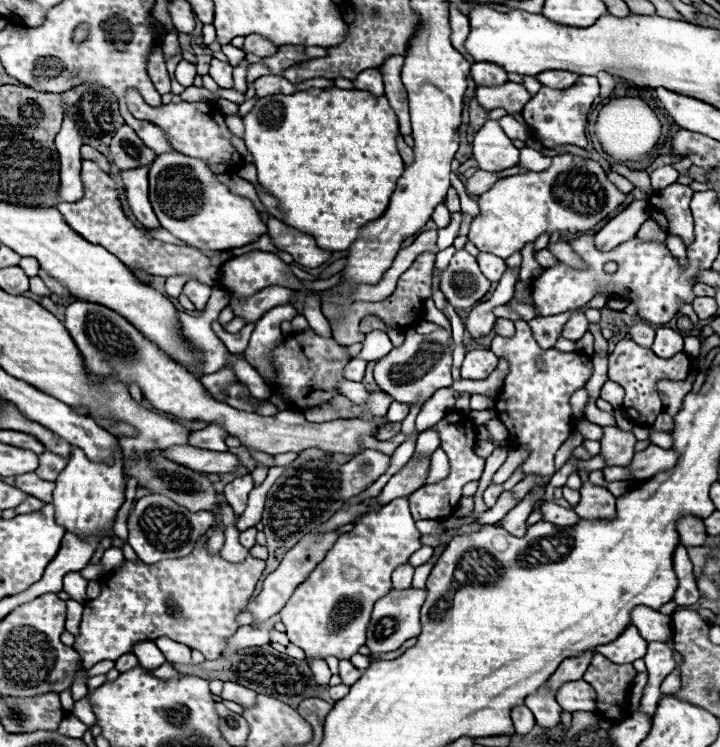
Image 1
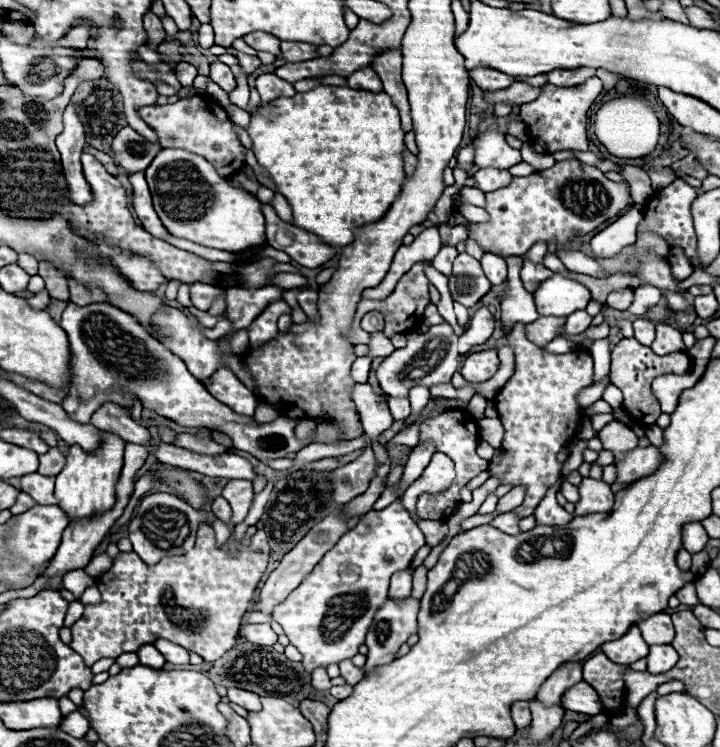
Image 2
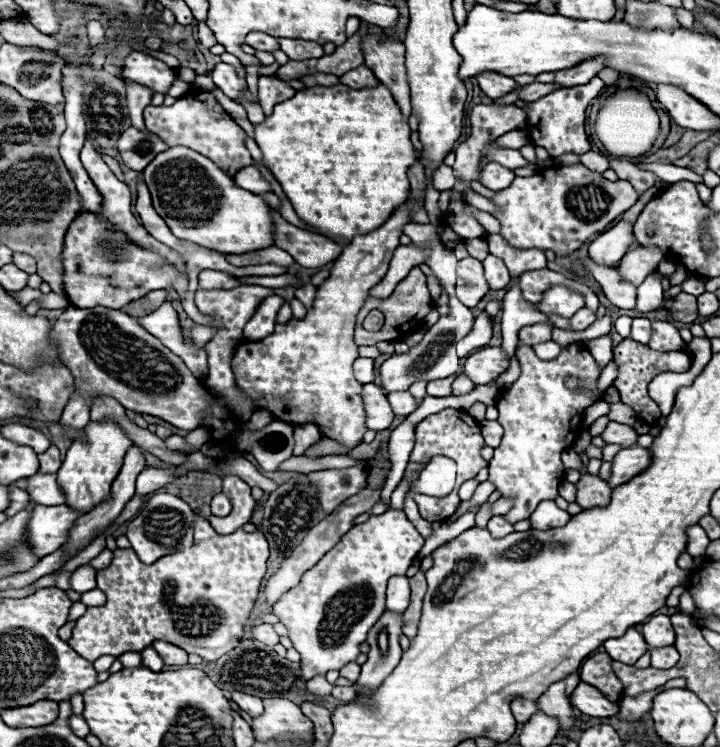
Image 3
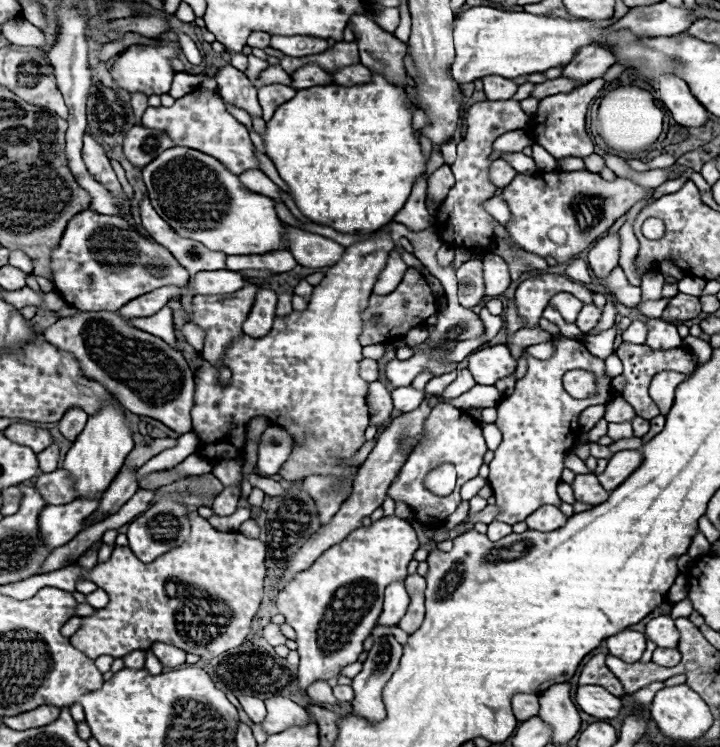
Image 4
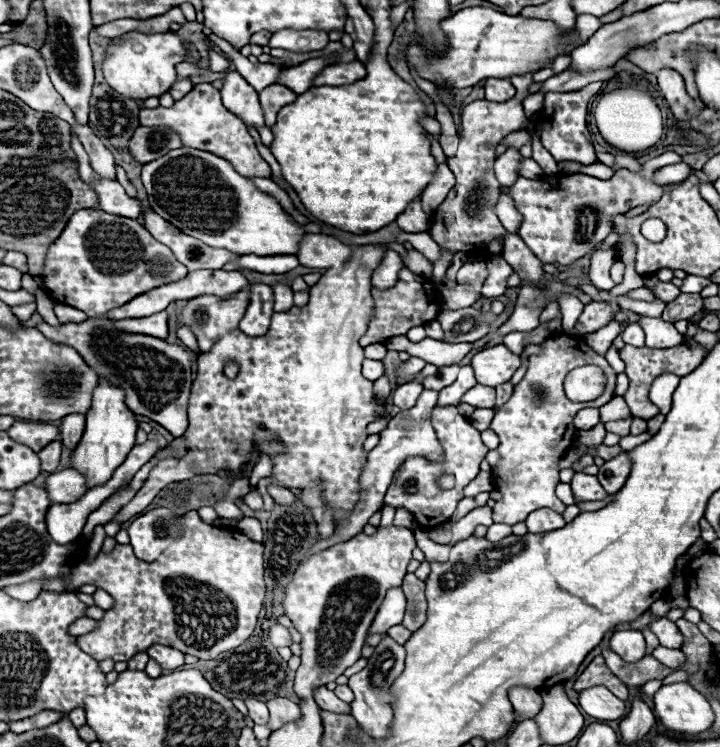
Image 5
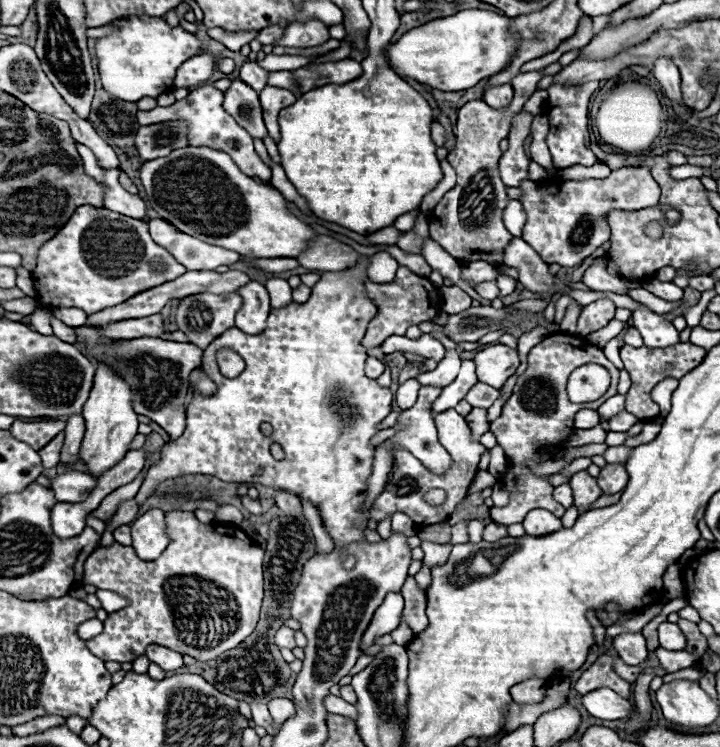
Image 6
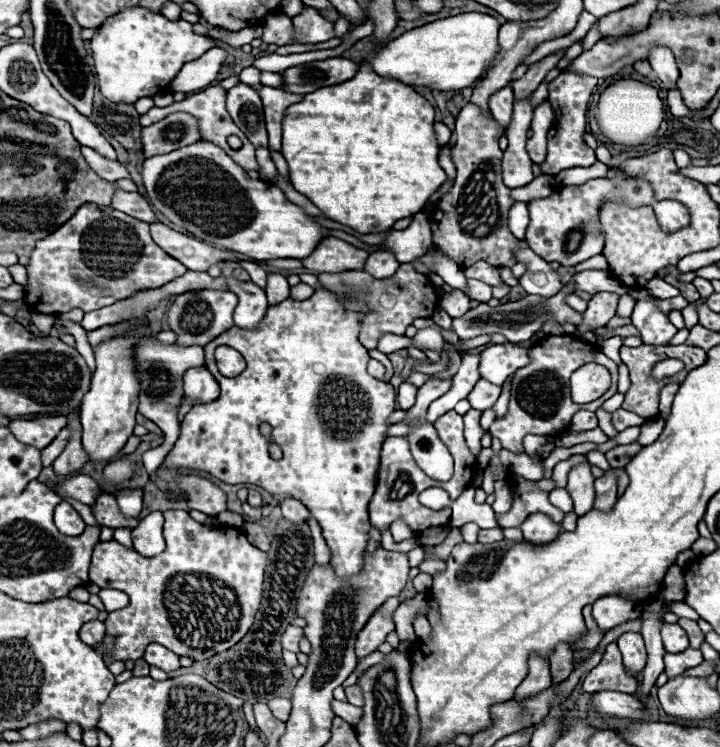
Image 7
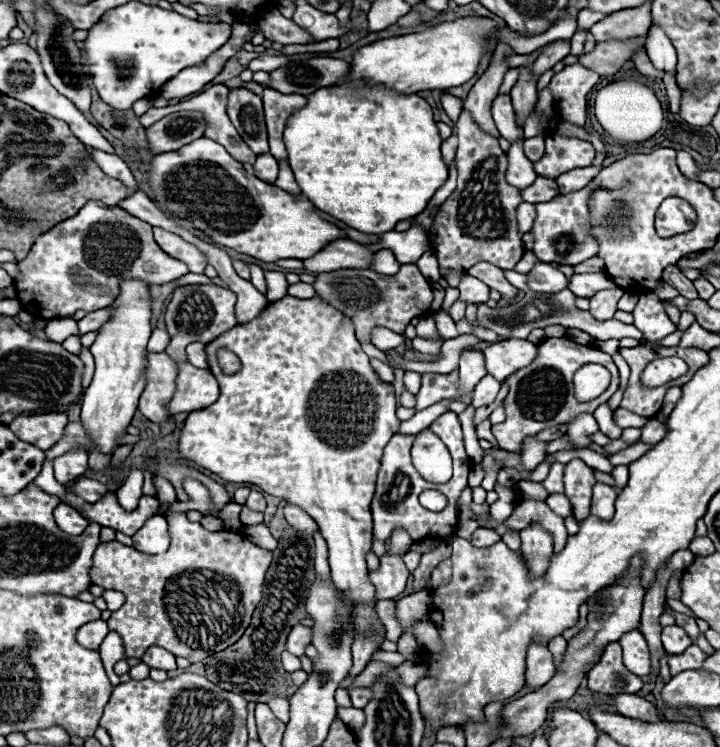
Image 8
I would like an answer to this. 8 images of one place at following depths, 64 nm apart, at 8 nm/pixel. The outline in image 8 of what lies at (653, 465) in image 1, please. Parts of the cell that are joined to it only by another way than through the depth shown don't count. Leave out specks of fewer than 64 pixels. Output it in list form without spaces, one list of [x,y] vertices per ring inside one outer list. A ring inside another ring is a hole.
[[[604,482],[594,484],[594,494],[592,494],[592,514],[600,516],[604,520],[610,520],[614,514],[614,500],[616,500],[616,488]]]

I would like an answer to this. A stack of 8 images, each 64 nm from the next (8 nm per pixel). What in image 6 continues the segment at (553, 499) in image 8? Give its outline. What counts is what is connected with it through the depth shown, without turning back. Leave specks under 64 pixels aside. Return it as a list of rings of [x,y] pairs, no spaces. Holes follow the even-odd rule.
[[[562,484],[562,486],[556,486],[554,488],[554,498],[564,506],[564,508],[570,508],[572,506],[572,490],[568,484]]]

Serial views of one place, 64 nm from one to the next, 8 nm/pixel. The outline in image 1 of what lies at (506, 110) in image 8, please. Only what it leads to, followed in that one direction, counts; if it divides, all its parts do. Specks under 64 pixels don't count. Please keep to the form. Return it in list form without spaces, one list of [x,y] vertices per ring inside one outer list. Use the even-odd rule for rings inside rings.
[[[474,62],[470,74],[476,80],[476,84],[482,84],[482,86],[500,86],[508,82],[506,72],[500,70],[500,66],[490,62]]]

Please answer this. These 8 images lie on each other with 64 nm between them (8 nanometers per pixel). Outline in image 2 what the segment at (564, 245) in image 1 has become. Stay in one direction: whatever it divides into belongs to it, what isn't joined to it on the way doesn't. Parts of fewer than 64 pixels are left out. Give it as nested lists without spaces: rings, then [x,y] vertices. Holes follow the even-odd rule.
[[[562,248],[556,250],[556,256],[562,260],[562,264],[570,270],[570,272],[578,272],[578,274],[590,274],[596,278],[604,278],[600,272],[600,266],[596,264],[596,260],[586,258],[582,252],[572,250],[572,248]]]

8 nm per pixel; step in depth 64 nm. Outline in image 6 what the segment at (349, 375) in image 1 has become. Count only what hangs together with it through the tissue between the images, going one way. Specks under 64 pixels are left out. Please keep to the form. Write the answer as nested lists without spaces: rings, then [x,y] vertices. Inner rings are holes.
[[[368,358],[366,360],[366,376],[368,378],[378,378],[384,372],[384,368],[386,366],[380,360],[376,360],[376,358]]]

